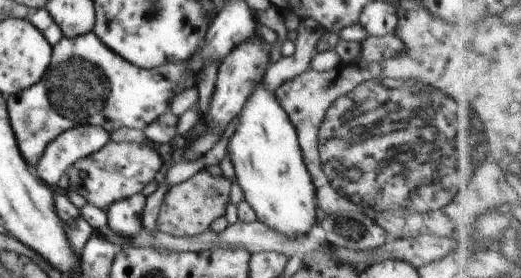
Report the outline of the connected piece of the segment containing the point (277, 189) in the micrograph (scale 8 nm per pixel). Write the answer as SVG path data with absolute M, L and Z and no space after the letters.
M264 80L257 84L257 88L253 90L253 94L249 96L238 115L240 122L237 122L237 128L229 139L228 147L237 182L243 190L244 199L255 211L257 221L285 234L287 238L309 234L313 225L318 224L321 215L316 206L316 190L305 166L295 127L285 110L279 106L275 93L265 88Z

